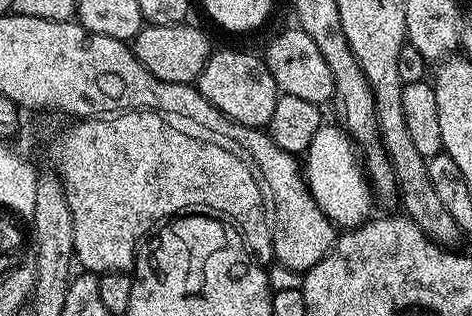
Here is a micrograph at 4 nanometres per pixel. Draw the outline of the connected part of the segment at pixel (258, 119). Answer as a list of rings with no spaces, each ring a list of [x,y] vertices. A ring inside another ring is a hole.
[[[224,48],[221,52],[213,51],[209,55],[206,66],[200,71],[200,77],[194,81],[195,87],[200,89],[206,102],[210,102],[222,115],[238,122],[242,126],[267,129],[270,122],[270,114],[274,114],[278,89],[274,82],[274,74],[270,74],[267,63],[260,60],[252,52],[239,52],[236,48]]]

